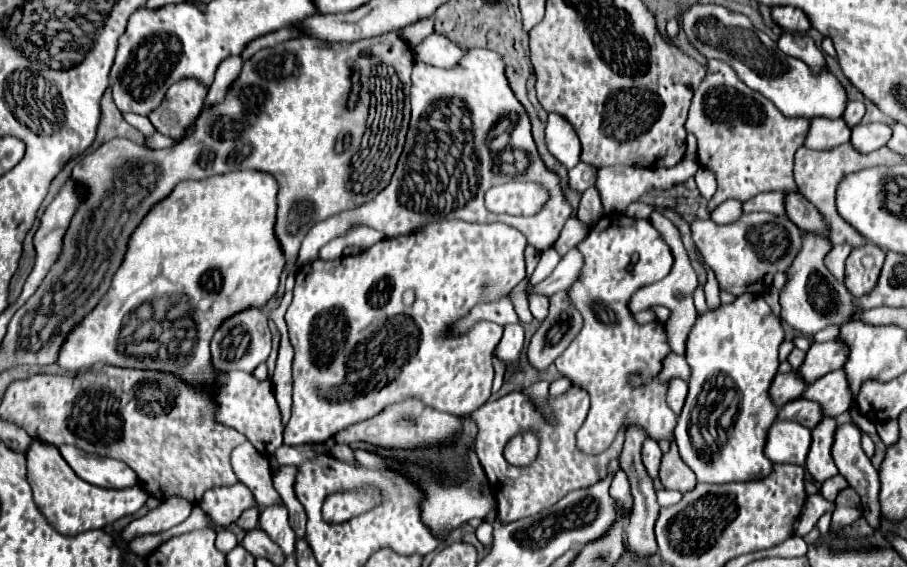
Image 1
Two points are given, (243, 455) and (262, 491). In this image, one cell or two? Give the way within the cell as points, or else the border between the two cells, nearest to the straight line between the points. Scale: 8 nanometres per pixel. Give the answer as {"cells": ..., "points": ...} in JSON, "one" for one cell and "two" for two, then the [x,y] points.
{"cells":"one","points":[[249,466]]}

